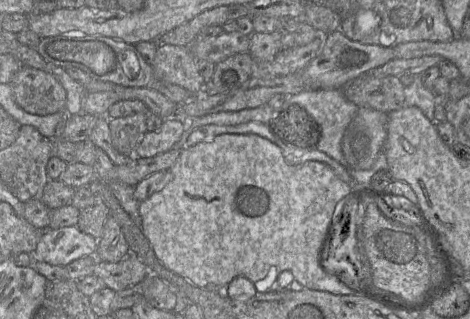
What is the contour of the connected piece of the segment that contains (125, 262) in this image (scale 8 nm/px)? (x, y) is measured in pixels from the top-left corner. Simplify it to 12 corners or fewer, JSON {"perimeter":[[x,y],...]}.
{"perimeter":[[129,254],[97,263],[93,274],[117,292],[141,282],[148,268]]}

